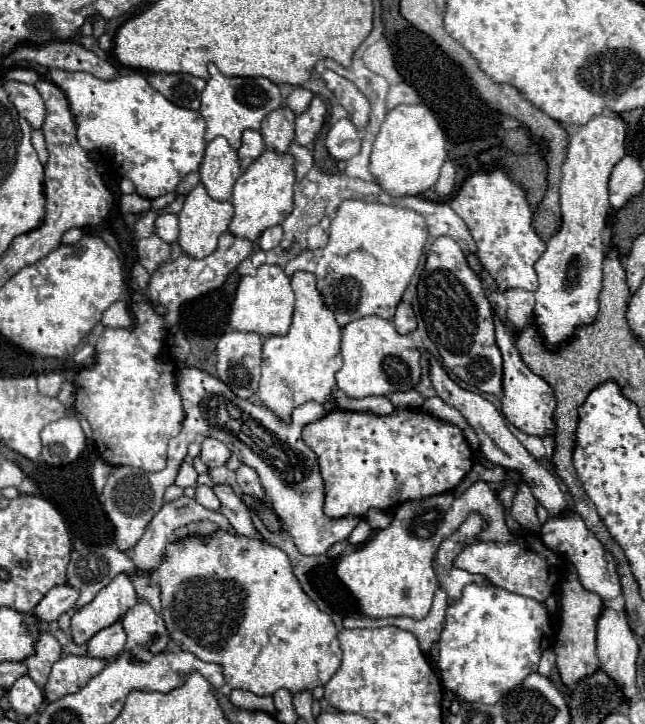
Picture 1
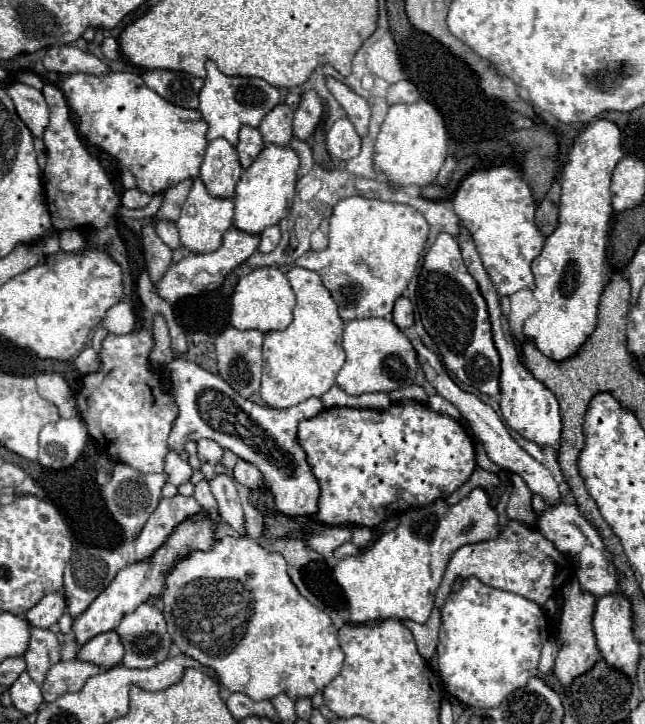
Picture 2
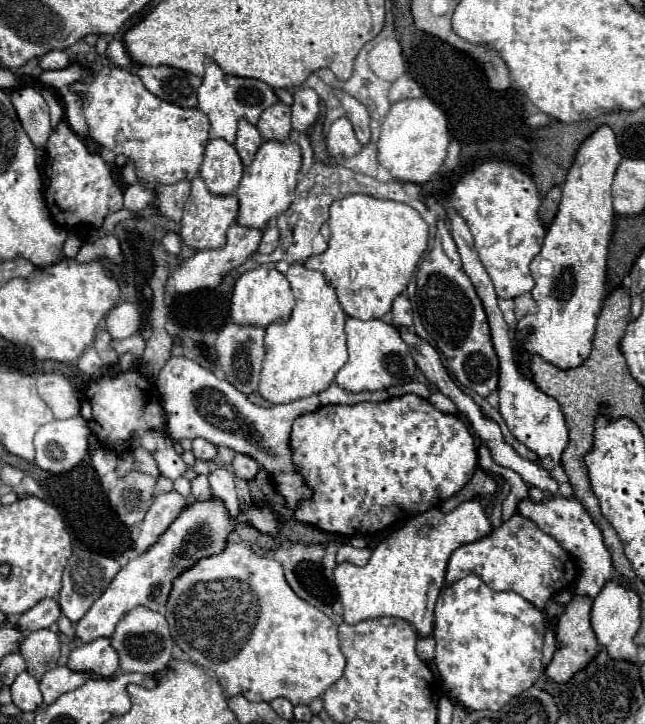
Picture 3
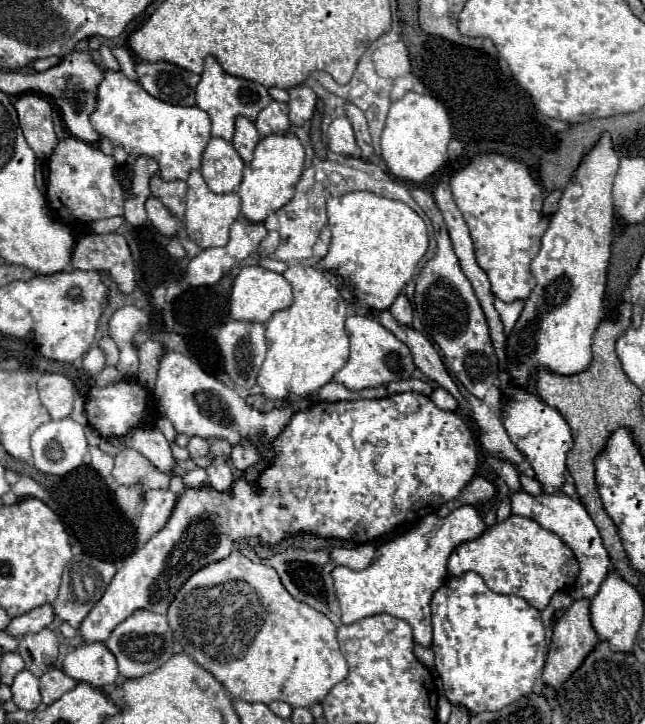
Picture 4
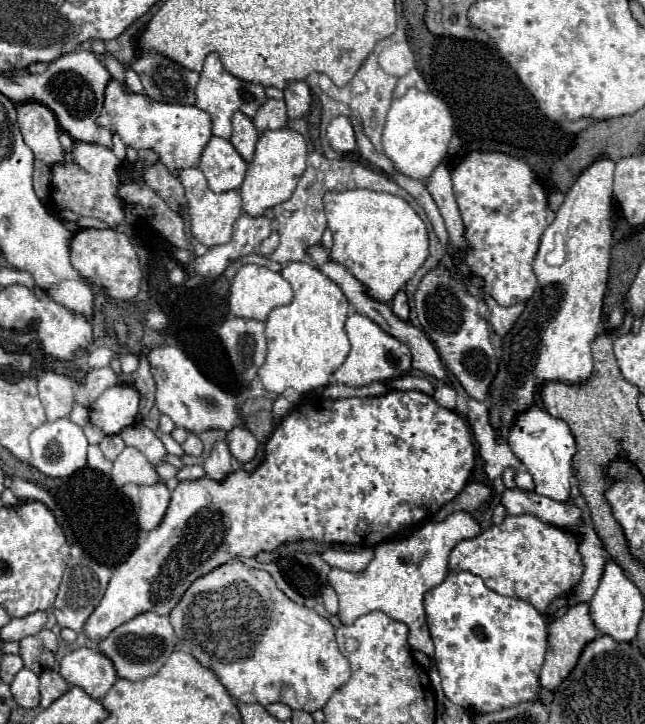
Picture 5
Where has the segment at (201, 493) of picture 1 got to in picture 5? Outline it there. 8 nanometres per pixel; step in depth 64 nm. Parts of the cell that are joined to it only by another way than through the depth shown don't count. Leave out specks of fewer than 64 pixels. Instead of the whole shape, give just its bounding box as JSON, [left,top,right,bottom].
[176,466,204,480]

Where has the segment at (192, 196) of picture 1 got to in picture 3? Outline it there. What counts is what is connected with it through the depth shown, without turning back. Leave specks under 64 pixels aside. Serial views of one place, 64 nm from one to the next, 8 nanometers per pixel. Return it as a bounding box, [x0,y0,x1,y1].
[180,176,238,250]

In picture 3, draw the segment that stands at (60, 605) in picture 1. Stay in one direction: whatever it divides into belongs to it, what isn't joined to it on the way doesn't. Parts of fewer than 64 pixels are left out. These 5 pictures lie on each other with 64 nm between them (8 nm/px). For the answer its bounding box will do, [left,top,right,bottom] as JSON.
[18,598,62,632]

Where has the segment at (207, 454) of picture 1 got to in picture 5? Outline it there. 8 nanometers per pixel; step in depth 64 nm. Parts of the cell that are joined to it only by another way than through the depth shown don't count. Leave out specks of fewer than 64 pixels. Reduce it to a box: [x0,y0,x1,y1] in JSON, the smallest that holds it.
[182,434,204,456]

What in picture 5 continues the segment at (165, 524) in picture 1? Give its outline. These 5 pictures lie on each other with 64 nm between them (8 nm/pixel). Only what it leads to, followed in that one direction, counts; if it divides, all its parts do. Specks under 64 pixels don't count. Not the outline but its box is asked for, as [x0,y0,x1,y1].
[138,482,170,532]

